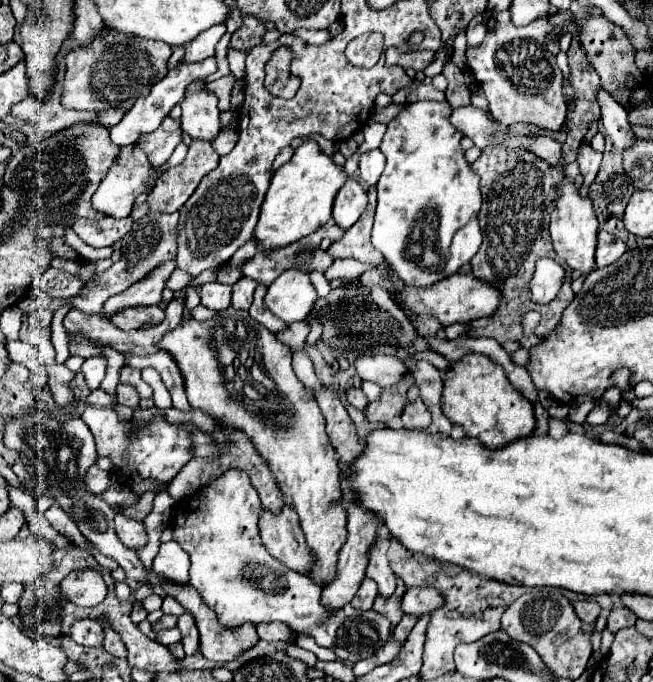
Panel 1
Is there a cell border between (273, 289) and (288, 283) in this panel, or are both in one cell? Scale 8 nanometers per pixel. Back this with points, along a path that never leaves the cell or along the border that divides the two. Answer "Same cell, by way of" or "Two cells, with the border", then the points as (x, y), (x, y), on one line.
Same cell, by way of (281, 288)

